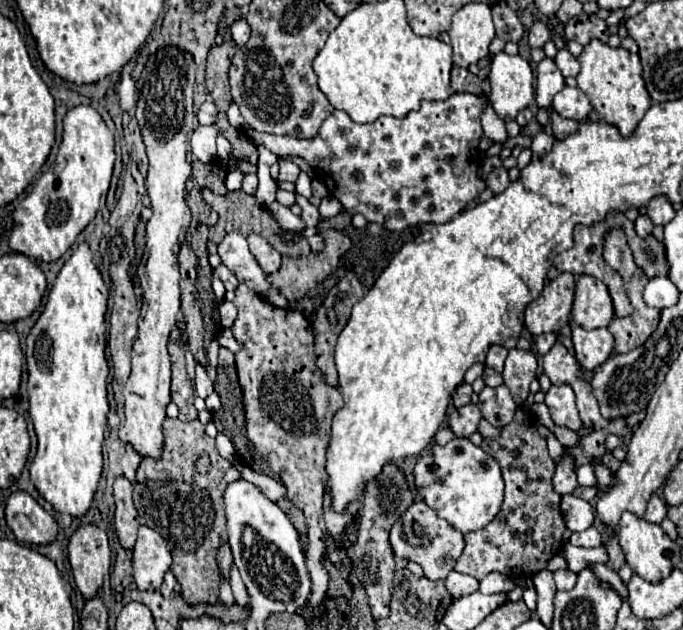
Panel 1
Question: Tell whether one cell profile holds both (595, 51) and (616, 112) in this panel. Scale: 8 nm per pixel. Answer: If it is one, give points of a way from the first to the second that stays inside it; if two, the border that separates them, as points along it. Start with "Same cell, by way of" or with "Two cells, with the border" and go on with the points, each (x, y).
Same cell, by way of (605, 86), (614, 97)

